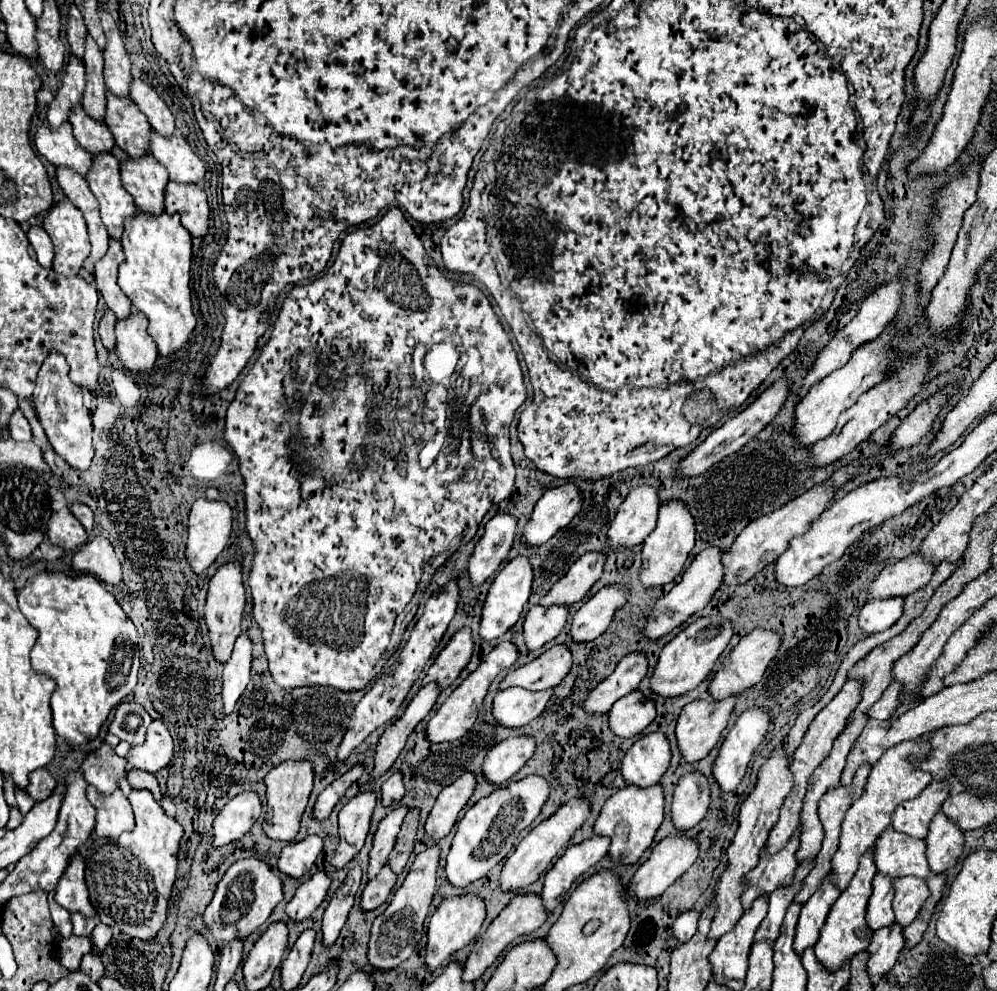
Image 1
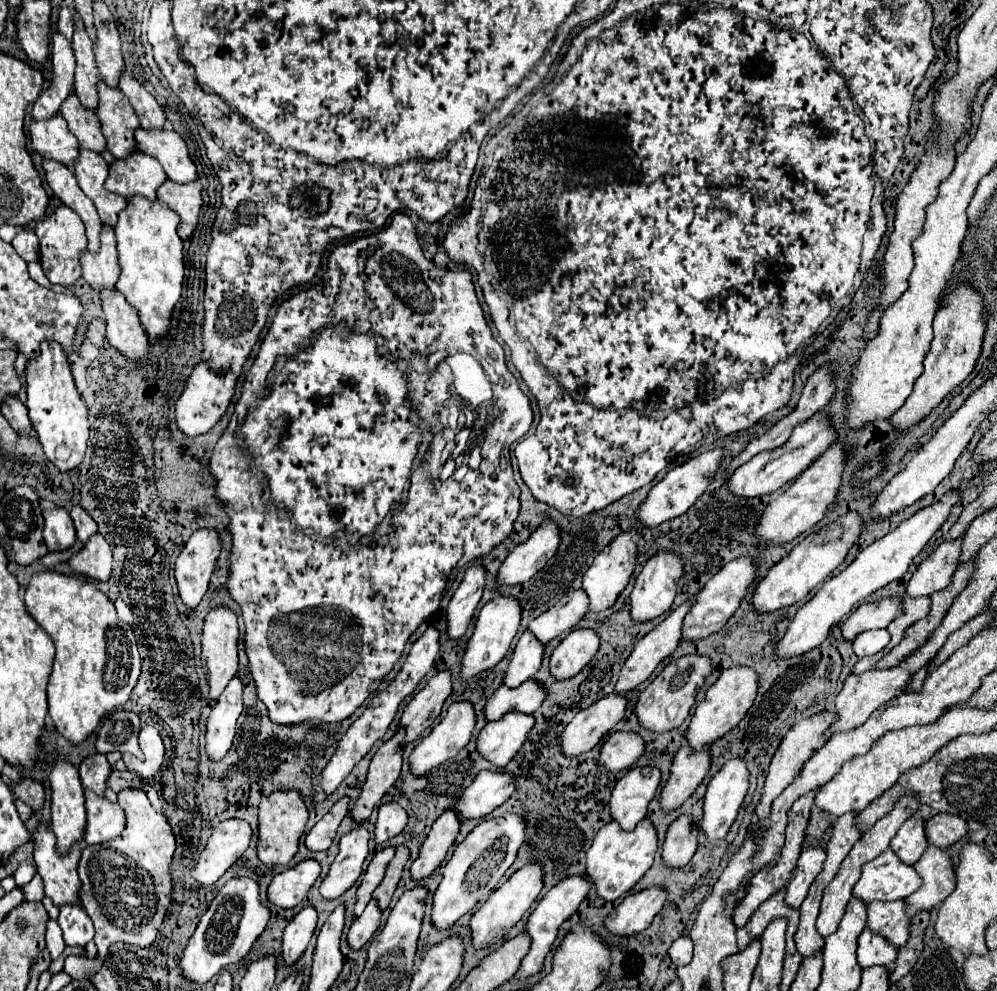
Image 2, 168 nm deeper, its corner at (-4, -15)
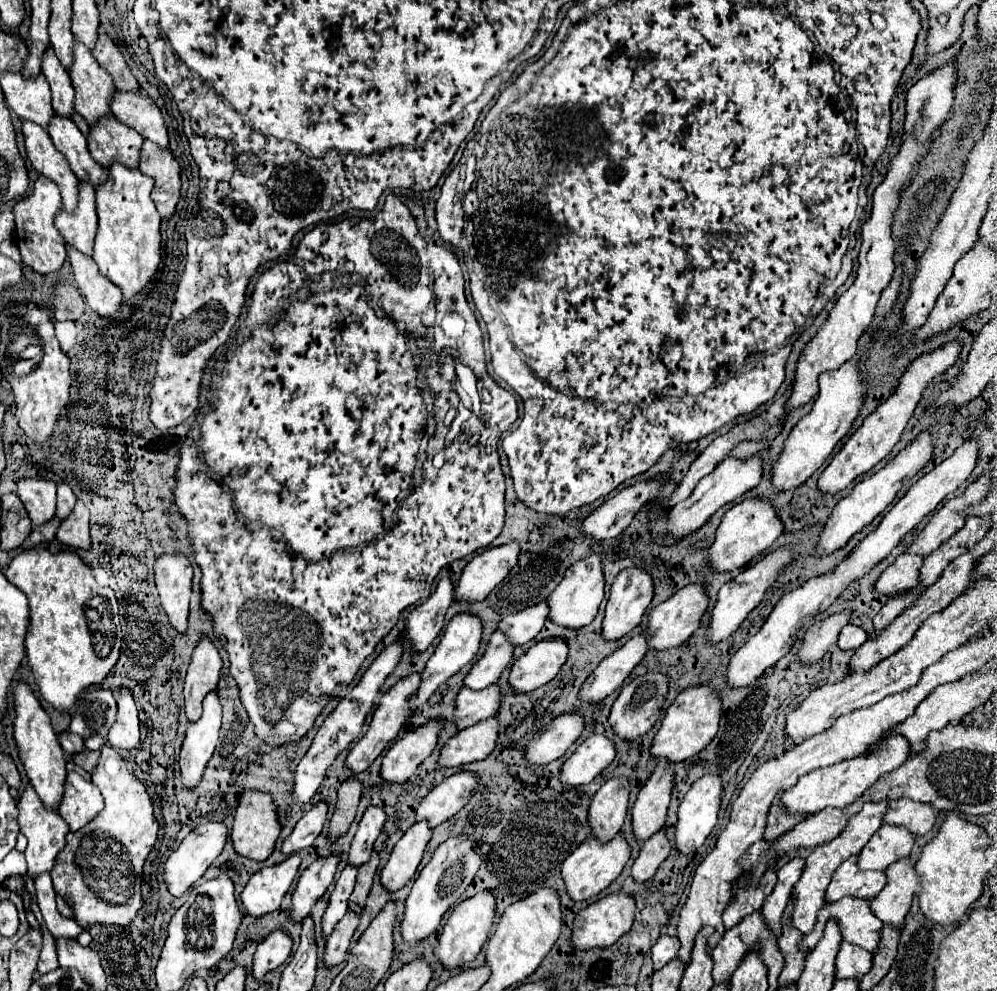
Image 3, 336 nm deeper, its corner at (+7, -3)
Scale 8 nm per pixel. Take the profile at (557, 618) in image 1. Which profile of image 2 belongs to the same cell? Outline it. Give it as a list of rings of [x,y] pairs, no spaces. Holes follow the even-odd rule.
[[[526,630],[514,648],[512,662],[504,676],[504,684],[516,688],[524,684],[528,678],[532,678],[542,664],[544,650],[546,650],[546,644],[542,644],[530,630]]]

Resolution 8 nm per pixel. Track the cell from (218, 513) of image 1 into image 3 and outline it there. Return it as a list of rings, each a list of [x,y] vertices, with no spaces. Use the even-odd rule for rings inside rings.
[[[181,554],[161,556],[157,558],[153,572],[155,572],[155,586],[159,590],[159,600],[169,616],[169,624],[179,634],[185,634],[189,596],[191,596],[191,578],[193,578],[193,568],[189,560]]]

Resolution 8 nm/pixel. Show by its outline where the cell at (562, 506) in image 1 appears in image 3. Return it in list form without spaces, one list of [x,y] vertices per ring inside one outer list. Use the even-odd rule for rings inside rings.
[[[519,544],[489,548],[477,554],[465,568],[453,590],[453,602],[481,602],[517,564]]]

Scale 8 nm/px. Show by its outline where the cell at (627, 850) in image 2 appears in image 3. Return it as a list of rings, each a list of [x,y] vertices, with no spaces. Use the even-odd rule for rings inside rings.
[[[617,834],[609,844],[597,844],[593,836],[589,836],[575,852],[571,852],[561,864],[561,878],[565,882],[565,890],[573,902],[583,902],[599,892],[603,892],[623,870],[629,860],[629,844],[623,834]]]

